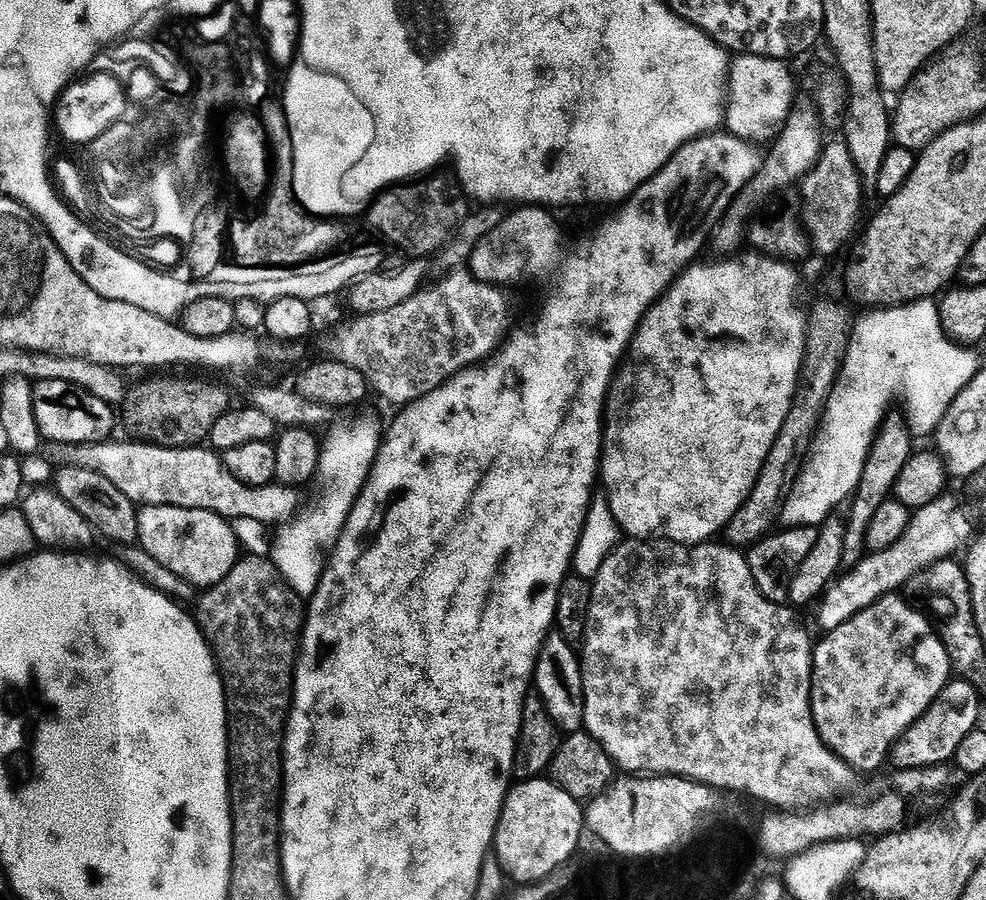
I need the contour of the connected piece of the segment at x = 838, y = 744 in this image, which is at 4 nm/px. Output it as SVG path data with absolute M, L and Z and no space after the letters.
M893 594L882 597L881 600L874 602L868 609L862 610L856 617L850 618L844 625L829 631L824 636L825 640L815 645L812 653L812 717L816 723L818 734L822 742L829 748L839 760L844 760L857 773L876 772L888 760L888 755L892 752L892 747L900 739L907 737L912 728L924 717L927 712L931 711L933 704L943 695L948 684L954 679L954 663L951 654L947 650L946 641L932 625L932 620L924 612L919 612L914 605L908 600L903 600L902 595Z

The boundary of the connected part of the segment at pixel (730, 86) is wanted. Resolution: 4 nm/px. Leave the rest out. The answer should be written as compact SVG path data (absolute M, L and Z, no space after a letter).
M737 55L729 65L728 83L726 85L725 127L732 135L742 137L750 142L759 140L780 131L791 119L794 102L794 80L787 63L779 63L778 94L775 88L774 68L776 62L766 56Z

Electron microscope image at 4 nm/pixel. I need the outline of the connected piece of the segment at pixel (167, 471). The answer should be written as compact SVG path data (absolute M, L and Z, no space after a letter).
M73 444L63 449L65 461L68 464L78 464L95 472L101 472L110 477L120 489L130 497L137 506L174 506L175 508L189 508L190 510L210 510L214 514L224 517L229 522L238 519L248 519L248 514L240 510L240 500L248 496L250 490L240 486L240 479L236 473L226 474L220 467L223 459L215 451L204 446L163 446L151 448L144 444Z

